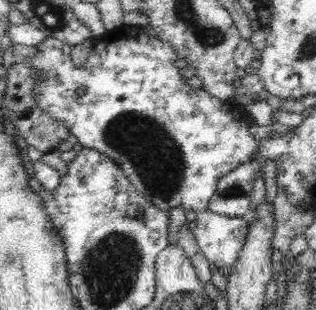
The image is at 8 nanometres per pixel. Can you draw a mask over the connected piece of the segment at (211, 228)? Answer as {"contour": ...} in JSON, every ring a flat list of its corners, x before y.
{"contour":[[209,210,199,211,196,216,197,225,193,231,201,254,212,264,212,267,221,268,219,272,229,278,233,264,239,258,239,252,247,240,250,220,244,217,229,217,229,215,215,214]]}

